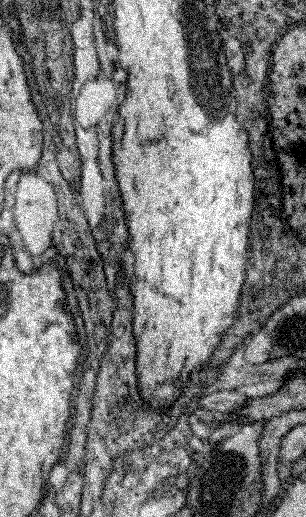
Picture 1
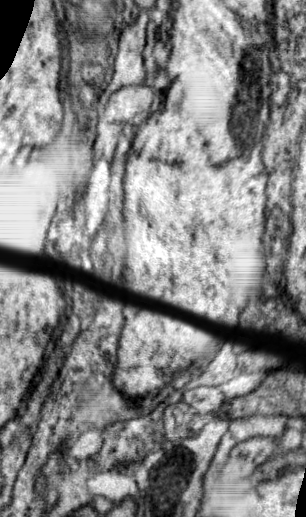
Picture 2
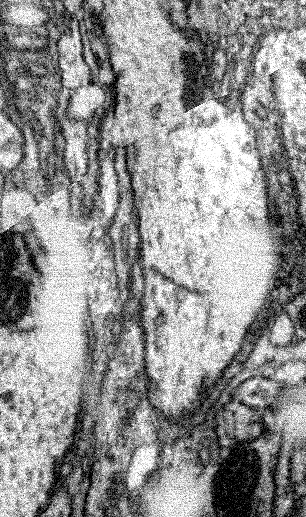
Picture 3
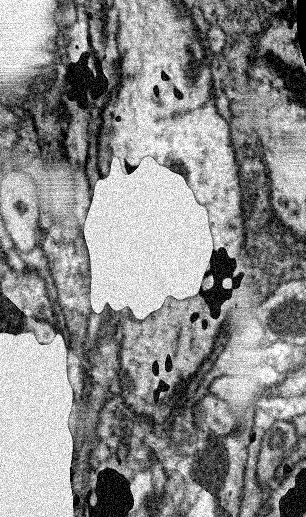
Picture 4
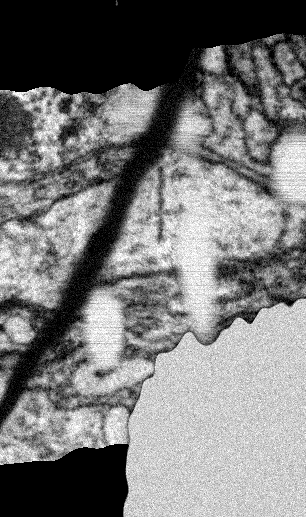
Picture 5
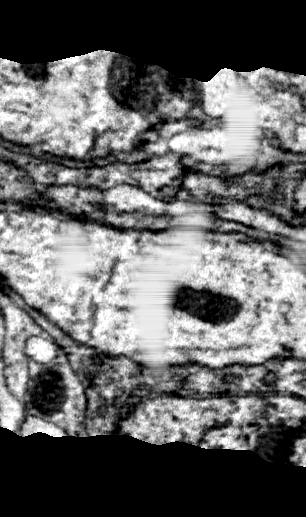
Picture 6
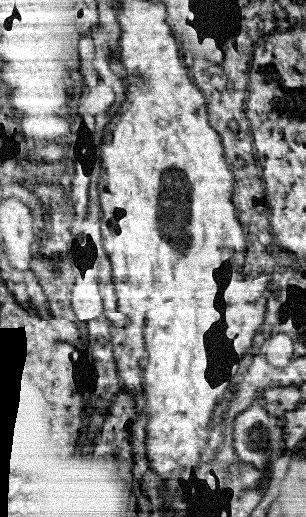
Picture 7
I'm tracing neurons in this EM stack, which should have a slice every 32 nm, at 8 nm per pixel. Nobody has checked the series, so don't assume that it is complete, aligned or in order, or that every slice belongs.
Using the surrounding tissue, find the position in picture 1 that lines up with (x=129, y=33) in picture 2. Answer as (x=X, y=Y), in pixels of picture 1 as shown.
(x=81, y=30)

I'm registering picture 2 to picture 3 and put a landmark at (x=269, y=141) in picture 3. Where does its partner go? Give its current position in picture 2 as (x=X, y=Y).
(x=280, y=183)

